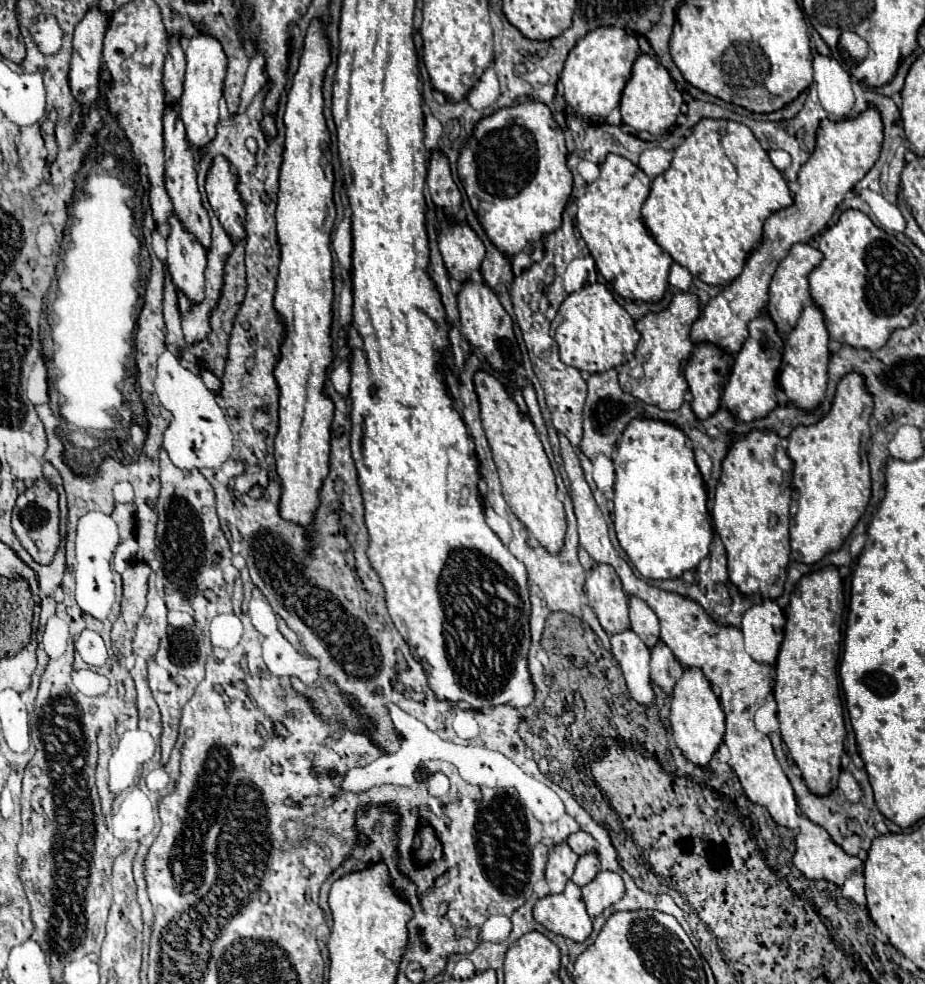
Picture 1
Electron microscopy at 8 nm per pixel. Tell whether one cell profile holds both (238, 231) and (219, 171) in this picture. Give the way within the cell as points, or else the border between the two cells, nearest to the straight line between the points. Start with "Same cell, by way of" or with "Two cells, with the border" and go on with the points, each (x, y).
Same cell, by way of (235, 227)

